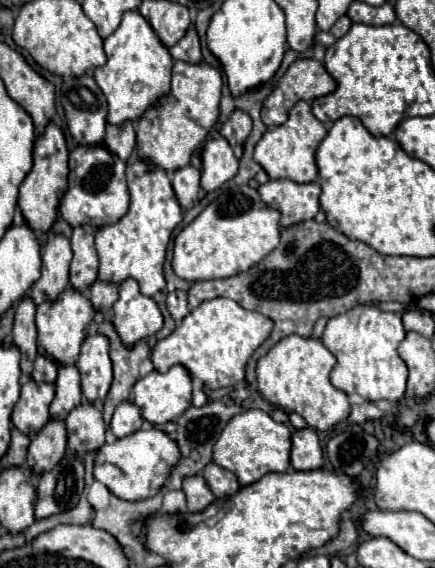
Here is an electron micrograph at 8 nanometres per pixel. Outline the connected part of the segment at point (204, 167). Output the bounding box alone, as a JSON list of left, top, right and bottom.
[201,138,237,192]

